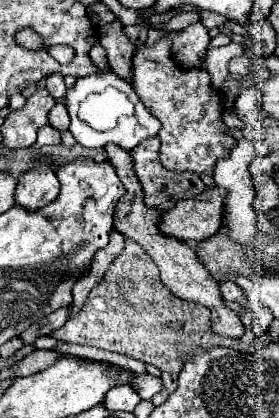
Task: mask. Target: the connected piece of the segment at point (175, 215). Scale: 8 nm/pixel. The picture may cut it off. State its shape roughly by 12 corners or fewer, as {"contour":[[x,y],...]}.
{"contour":[[222,188],[162,212],[160,232],[186,244],[222,228]]}

